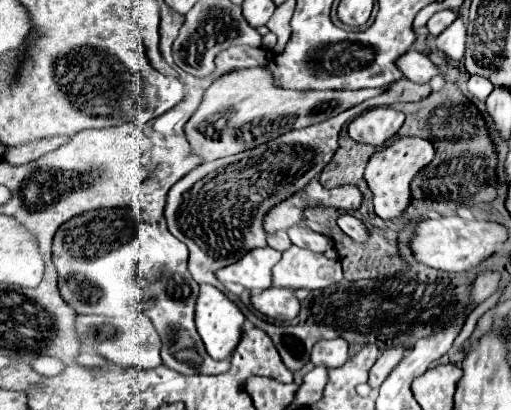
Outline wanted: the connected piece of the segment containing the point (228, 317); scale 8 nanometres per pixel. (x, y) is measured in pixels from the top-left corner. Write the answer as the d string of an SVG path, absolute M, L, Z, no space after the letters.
M201 286L195 324L211 358L229 360L243 334L245 316L217 288Z

